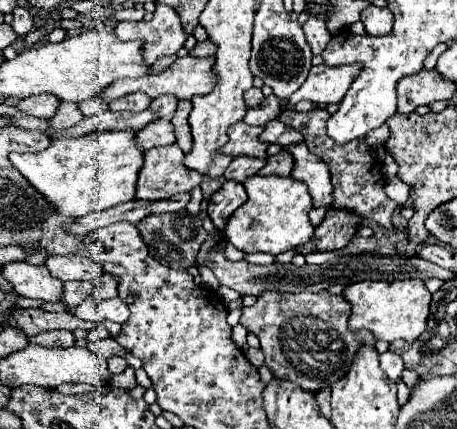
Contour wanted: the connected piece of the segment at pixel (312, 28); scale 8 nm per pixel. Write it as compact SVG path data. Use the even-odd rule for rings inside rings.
M310 17L310 19L302 25L302 29L304 29L304 35L306 35L308 45L312 47L312 53L314 53L314 55L322 55L326 43L328 43L330 37L332 37L330 31L326 29L326 23L320 21L320 19L316 19L316 17Z

